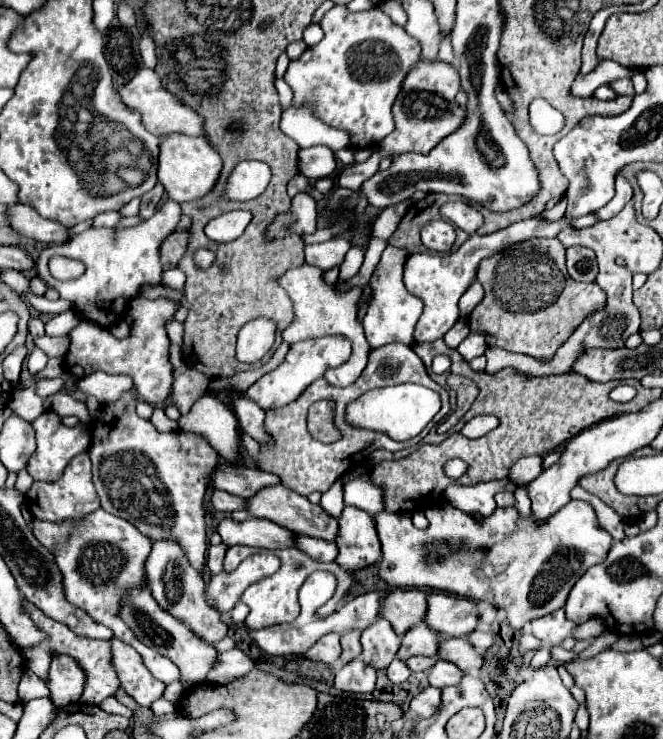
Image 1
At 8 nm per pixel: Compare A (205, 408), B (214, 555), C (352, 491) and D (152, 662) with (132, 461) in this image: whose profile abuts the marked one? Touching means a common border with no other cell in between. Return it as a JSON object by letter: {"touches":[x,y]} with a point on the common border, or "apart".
{"A":{"touches":[205,438]},"B":{"touches":[205,557]},"C":"apart","D":{"touches":[128,521]}}

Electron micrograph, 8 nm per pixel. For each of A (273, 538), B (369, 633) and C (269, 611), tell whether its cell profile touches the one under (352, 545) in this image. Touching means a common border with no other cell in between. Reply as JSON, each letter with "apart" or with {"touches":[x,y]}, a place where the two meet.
{"A":"apart","B":"apart","C":{"touches":[344,568]}}

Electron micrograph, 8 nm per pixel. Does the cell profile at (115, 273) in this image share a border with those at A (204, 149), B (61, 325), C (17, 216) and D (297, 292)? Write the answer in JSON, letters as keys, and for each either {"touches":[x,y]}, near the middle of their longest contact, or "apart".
{"A":{"touches":[175,200]},"B":{"touches":[76,313]},"C":{"touches":[62,242]},"D":"apart"}

